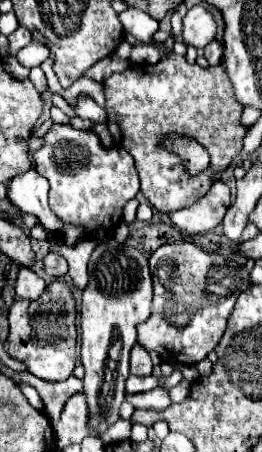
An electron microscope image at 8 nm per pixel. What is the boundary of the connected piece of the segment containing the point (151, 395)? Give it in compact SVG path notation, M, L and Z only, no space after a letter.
M156 387L146 393L136 393L136 395L126 395L126 401L134 405L134 409L164 409L168 405L166 401L168 391Z

